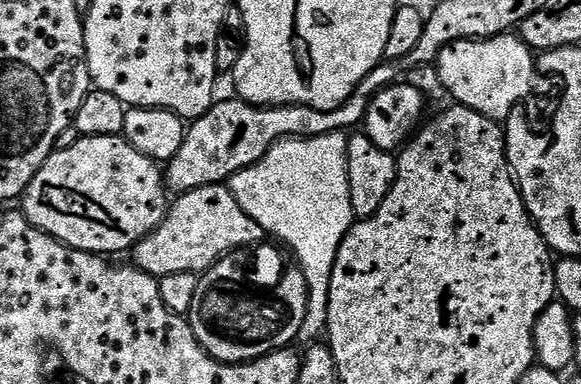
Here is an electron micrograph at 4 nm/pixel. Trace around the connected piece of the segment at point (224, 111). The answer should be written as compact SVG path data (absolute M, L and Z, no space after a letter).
M395 62L378 64L353 90L351 97L333 110L317 110L308 104L256 106L238 98L212 103L204 116L190 121L183 133L181 150L177 150L173 159L166 161L165 183L168 189L182 194L201 186L230 181L233 174L261 162L274 144L288 138L304 140L330 132L346 133L358 129L364 123L375 96L400 79L399 68L400 65Z

